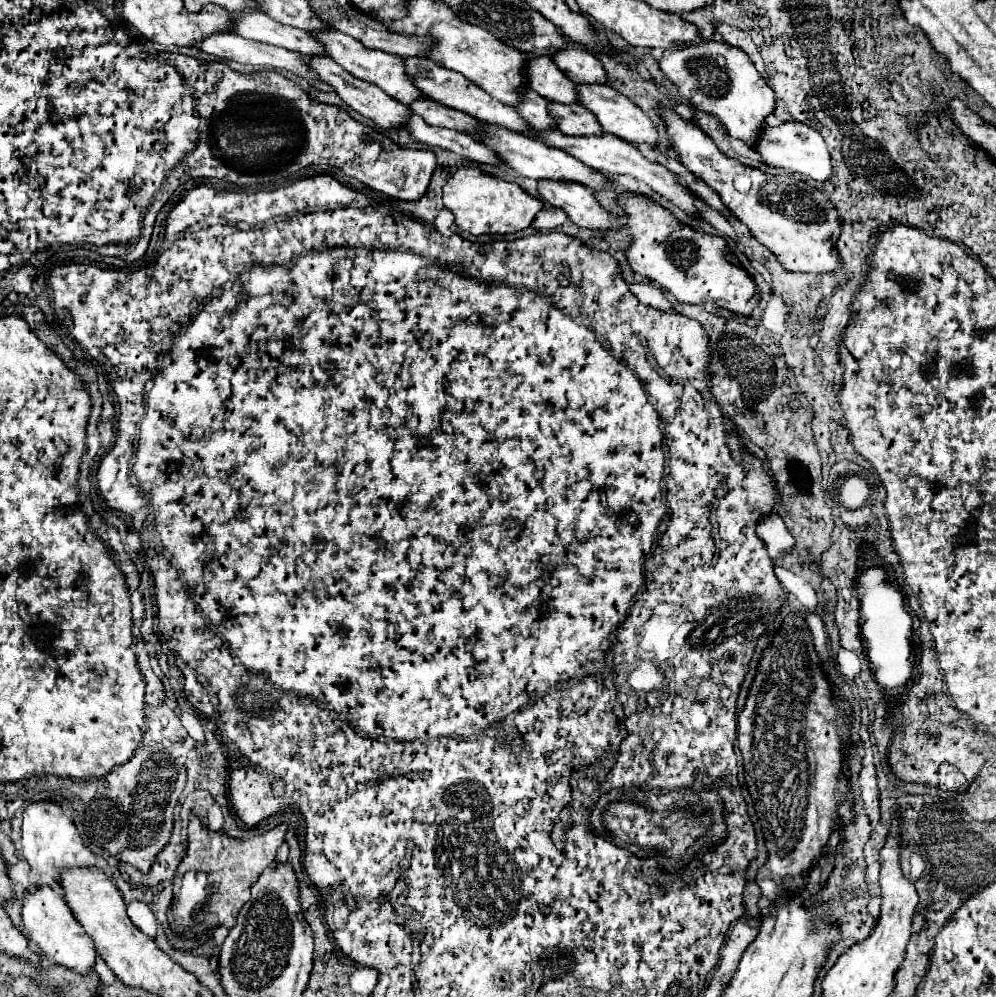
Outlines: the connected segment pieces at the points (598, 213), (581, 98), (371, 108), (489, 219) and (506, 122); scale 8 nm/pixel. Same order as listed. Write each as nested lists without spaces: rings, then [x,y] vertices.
[[[540,179],[538,193],[550,205],[562,207],[568,213],[568,217],[580,227],[590,227],[590,229],[620,227],[620,223],[612,223],[612,215],[600,207],[592,191],[588,191],[582,183]]]
[[[582,83],[582,85],[576,85],[576,95],[578,95],[578,103],[582,103],[584,109],[592,111],[592,115],[598,119],[600,127],[608,133],[614,133],[626,141],[644,141],[644,143],[650,143],[654,145],[656,143],[656,127],[654,123],[624,95],[620,95],[616,89],[612,89],[610,85],[588,85],[588,83]]]
[[[316,55],[316,59],[308,59],[308,57],[302,57],[306,63],[310,63],[310,67],[312,67],[312,71],[316,71],[318,73],[318,77],[324,81],[324,83],[328,83],[338,95],[340,95],[340,99],[348,105],[348,107],[352,107],[354,111],[358,111],[360,115],[364,115],[364,117],[370,117],[370,119],[374,119],[376,121],[376,125],[378,127],[384,127],[384,129],[400,129],[400,127],[404,127],[404,123],[408,121],[408,107],[406,105],[402,105],[402,103],[398,103],[396,99],[392,99],[390,95],[386,95],[384,91],[380,91],[380,87],[376,87],[376,85],[372,85],[372,83],[364,83],[362,79],[356,79],[354,75],[348,75],[338,63],[334,63],[330,57],[326,57],[326,55]]]
[[[460,167],[444,185],[444,205],[454,213],[456,225],[472,235],[482,233],[516,233],[534,221],[536,213],[544,207],[544,203],[532,195],[528,195],[524,189],[520,189],[516,183],[508,183],[498,177],[486,175],[478,167]]]
[[[406,57],[404,67],[408,69],[408,77],[416,83],[416,87],[420,87],[420,91],[424,91],[424,95],[428,95],[430,99],[434,99],[434,101],[438,101],[442,105],[448,105],[452,109],[460,109],[460,111],[476,117],[476,119],[496,123],[496,125],[508,127],[512,131],[530,133],[528,125],[524,123],[524,119],[520,119],[520,115],[512,107],[500,103],[498,99],[492,99],[484,89],[476,87],[474,83],[468,83],[468,79],[464,79],[464,75],[460,75],[456,71],[450,71],[450,69],[430,61],[428,57]]]

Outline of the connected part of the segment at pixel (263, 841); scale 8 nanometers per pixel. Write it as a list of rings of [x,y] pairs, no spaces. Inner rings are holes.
[[[190,815],[188,825],[188,851],[176,869],[174,899],[170,907],[172,929],[188,935],[202,935],[214,925],[232,927],[240,907],[250,899],[250,885],[258,875],[274,863],[276,849],[284,843],[288,831],[286,823],[276,825],[272,831],[256,835],[254,839],[236,839],[226,831],[212,831],[196,815]],[[190,871],[200,871],[202,879],[192,879]]]

